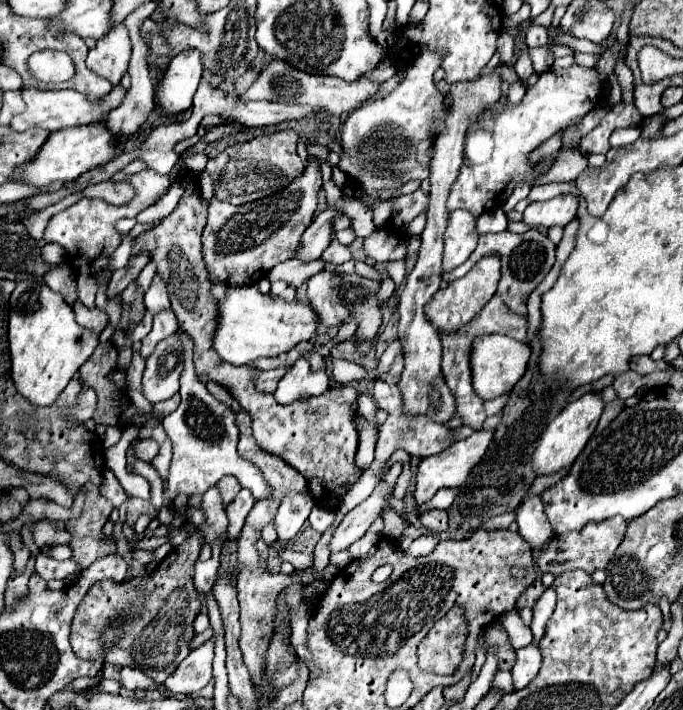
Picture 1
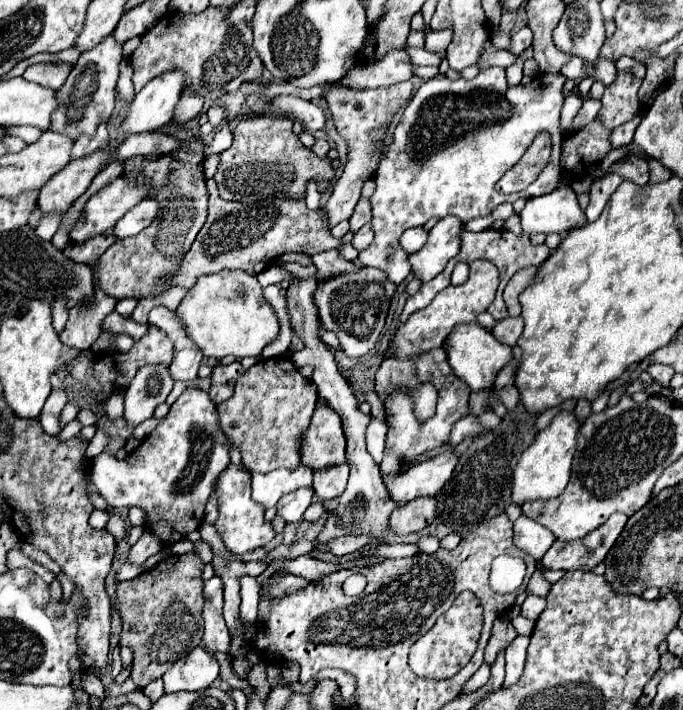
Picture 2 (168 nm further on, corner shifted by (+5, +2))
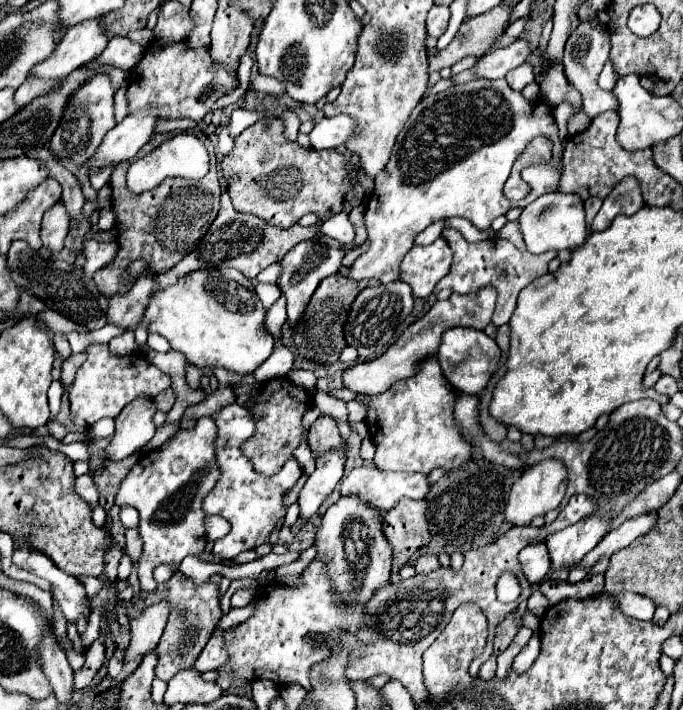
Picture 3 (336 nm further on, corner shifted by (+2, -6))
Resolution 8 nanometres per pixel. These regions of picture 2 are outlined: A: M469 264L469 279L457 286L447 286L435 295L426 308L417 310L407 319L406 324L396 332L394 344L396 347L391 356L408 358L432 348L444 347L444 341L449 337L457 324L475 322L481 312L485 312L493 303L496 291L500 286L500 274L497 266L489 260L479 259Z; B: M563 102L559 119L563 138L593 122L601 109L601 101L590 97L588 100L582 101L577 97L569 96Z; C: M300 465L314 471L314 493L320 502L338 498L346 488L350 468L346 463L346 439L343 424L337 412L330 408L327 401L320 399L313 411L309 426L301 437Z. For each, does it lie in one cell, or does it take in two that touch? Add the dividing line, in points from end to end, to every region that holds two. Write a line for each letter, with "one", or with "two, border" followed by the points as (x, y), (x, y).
A: one
B: two, border (582, 101), (572, 122), (562, 131)
C: two, border (345, 463), (329, 467), (314, 471)

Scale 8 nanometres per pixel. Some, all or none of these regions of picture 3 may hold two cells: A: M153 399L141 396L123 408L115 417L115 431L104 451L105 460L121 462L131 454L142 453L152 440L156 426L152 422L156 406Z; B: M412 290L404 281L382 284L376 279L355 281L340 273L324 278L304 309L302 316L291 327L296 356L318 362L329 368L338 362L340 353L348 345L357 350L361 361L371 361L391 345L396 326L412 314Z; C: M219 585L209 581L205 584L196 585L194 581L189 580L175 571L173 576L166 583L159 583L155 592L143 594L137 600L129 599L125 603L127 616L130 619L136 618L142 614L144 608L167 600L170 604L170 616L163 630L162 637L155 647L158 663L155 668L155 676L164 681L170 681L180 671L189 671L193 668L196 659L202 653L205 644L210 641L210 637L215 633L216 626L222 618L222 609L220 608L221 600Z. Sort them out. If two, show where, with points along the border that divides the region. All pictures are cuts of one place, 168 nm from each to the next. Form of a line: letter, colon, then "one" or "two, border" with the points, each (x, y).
A: one
B: two, border (380, 283), (366, 287), (351, 303), (349, 314), (343, 325), (343, 336), (348, 344)
C: one

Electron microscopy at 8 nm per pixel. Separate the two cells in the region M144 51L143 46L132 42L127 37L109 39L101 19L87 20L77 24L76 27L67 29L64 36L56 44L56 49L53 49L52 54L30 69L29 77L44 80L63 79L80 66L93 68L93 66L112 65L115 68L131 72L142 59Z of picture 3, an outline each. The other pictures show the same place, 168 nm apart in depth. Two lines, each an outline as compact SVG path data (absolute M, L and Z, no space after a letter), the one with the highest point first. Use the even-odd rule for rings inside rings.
M101 19L77 24L65 31L46 60L30 69L29 77L44 80L66 78L75 68L87 66L100 56L108 41Z
M115 37L109 39L106 48L97 56L88 68L112 65L131 72L136 64L142 59L145 49L139 43L134 43L127 37Z

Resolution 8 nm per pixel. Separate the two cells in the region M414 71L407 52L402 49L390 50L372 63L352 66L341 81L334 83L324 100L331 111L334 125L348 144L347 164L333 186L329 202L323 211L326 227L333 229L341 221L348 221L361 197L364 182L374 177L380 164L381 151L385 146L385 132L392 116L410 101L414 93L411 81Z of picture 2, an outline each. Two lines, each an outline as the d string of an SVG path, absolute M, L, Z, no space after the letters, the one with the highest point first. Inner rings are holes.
M397 49L387 51L372 63L356 63L338 84L358 90L384 88L409 81L413 75L409 55L402 49Z
M411 81L400 82L384 88L361 90L342 87L338 83L334 83L326 93L324 100L331 111L334 125L349 148L349 159L345 164L341 178L335 182L329 202L323 208L325 211L323 219L326 227L333 229L341 221L348 221L349 217L352 216L361 197L364 182L374 177L378 164L380 164L381 151L385 146L385 132L392 121L392 116L401 106L410 101L410 97L414 93L413 88Z

